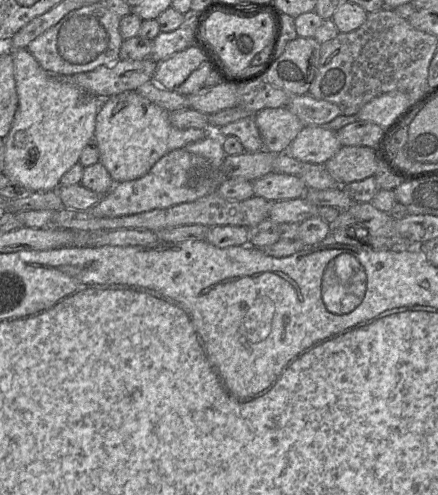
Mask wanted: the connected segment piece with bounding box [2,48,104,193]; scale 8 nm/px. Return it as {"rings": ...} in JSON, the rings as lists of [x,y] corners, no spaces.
{"rings":[[[27,48],[12,49],[11,55],[14,64],[14,78],[18,94],[18,107],[14,115],[11,129],[8,135],[3,138],[5,142],[5,166],[2,173],[11,180],[31,190],[33,193],[57,190],[62,176],[79,162],[83,148],[86,146],[88,141],[94,137],[96,116],[104,99],[100,99],[98,96],[85,91],[80,87],[58,80],[57,76],[61,76],[62,74],[53,74],[44,70]]]}

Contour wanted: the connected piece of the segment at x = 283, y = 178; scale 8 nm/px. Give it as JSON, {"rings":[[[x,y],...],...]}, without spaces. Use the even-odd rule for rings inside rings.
{"rings":[[[278,172],[252,181],[254,195],[270,202],[301,198],[307,192],[307,187],[301,177]]]}

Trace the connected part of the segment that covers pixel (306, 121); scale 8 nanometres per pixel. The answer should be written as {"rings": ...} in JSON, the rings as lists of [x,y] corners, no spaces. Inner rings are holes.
{"rings":[[[309,93],[293,95],[286,105],[305,126],[321,126],[341,115],[340,108],[329,101],[316,99]]]}

